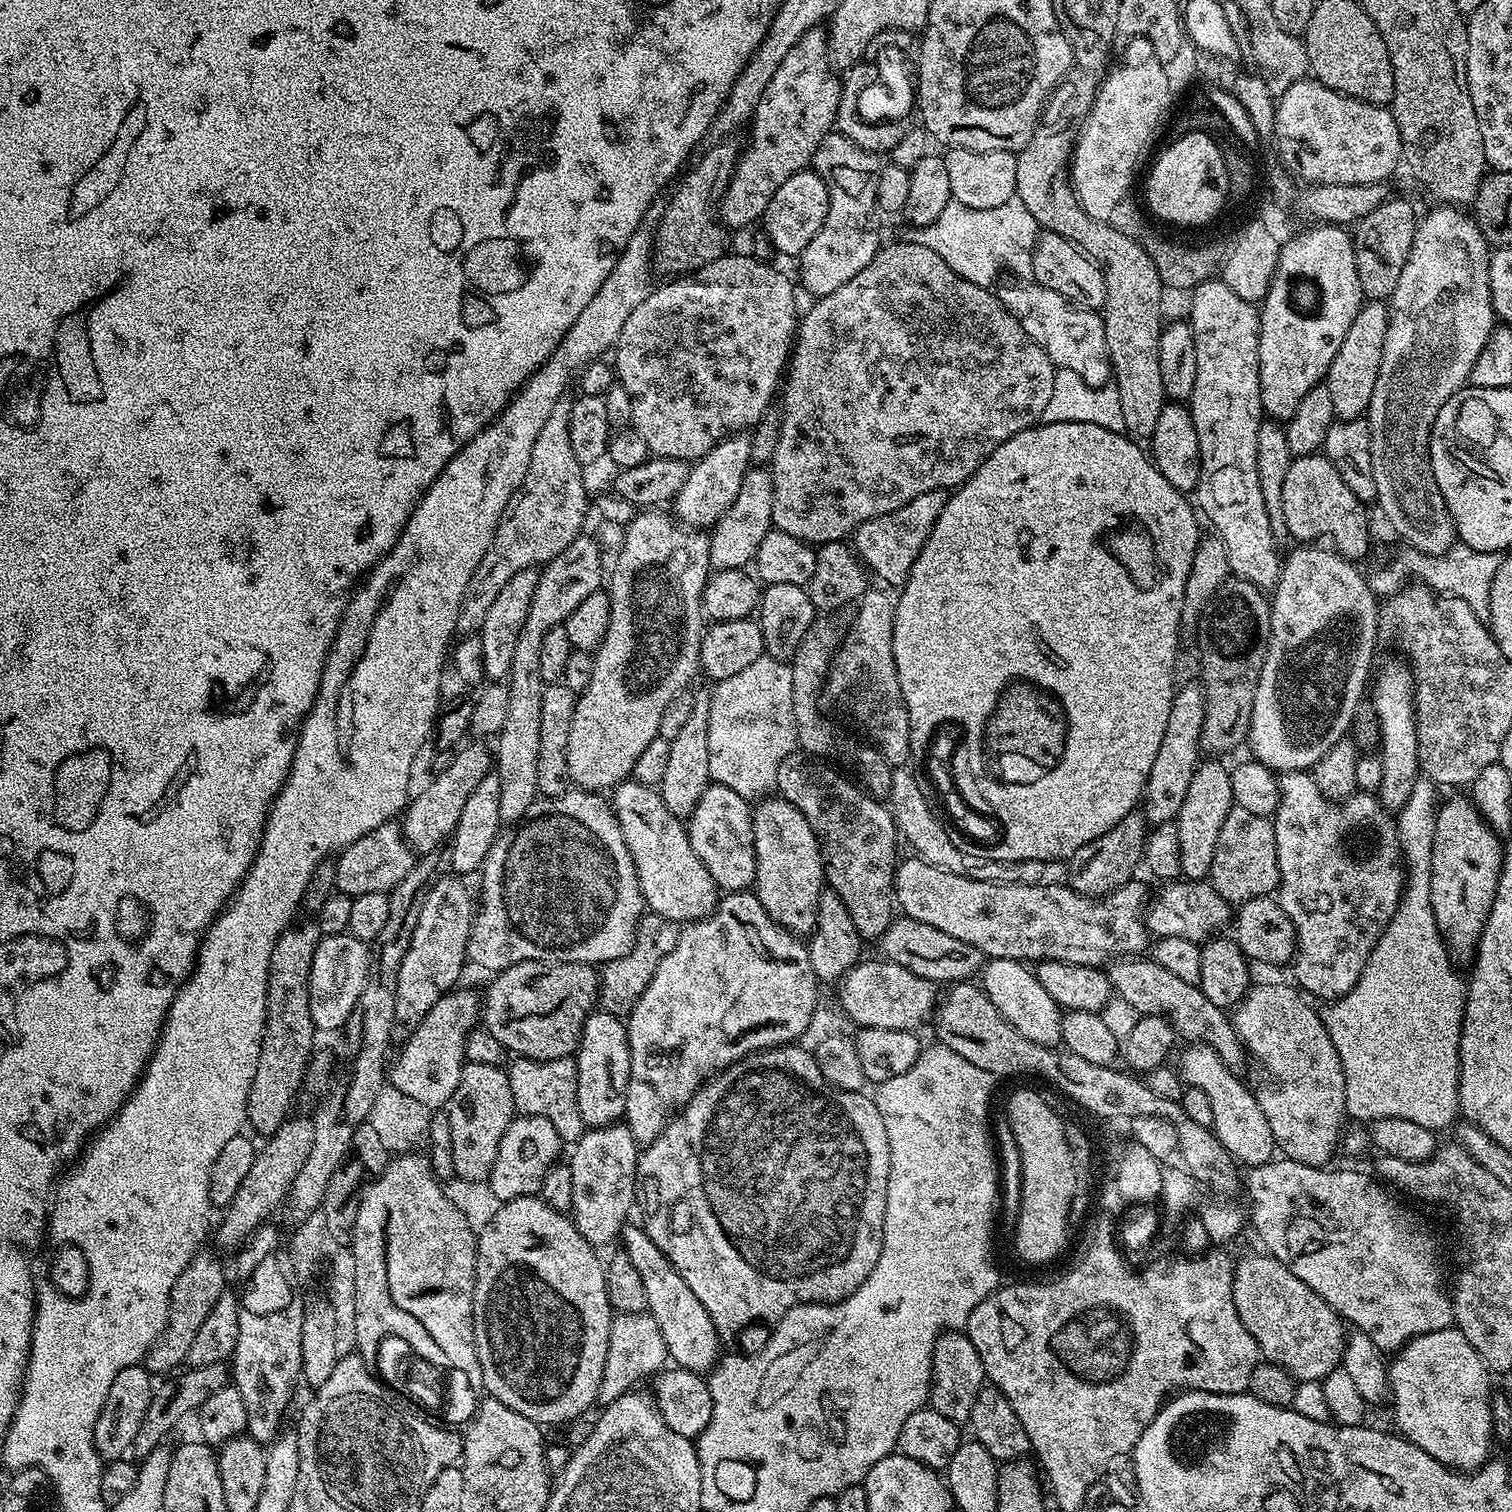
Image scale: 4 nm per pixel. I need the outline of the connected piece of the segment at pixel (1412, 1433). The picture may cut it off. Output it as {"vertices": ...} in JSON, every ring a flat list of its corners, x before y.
{"vertices":[[1453,1326,1443,1328,1430,1334,1422,1334,1404,1345,1395,1353,1388,1369,1390,1381,1390,1405,1396,1411,1396,1424,1399,1435,1405,1440,1411,1440,1421,1448,1437,1450,1436,1448,1476,1448,1480,1456,1488,1452,1488,1447,1494,1444,1492,1428,1492,1397,1494,1389,1488,1381,1490,1369,1484,1360,1466,1342,1459,1328]]}

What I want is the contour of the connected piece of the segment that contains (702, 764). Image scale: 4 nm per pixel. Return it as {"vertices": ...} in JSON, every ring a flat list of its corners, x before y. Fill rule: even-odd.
{"vertices":[[711,691,696,692,692,697,690,718,682,725,682,730,670,740,670,759,659,786,662,802,670,814,687,818,691,816,698,798,707,790,712,775,710,774,710,700]]}

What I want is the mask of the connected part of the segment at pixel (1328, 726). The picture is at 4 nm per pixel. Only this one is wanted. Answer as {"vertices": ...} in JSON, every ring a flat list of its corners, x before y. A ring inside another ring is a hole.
{"vertices":[[1296,546,1292,553,1287,553,1280,569,1280,580,1276,583,1270,596,1272,617,1270,618,1270,638,1266,662,1262,666,1262,674,1258,678,1258,690,1254,694,1254,710,1250,718,1250,730,1246,741,1247,747,1252,747,1251,755,1260,763,1271,768,1273,773,1303,772,1310,770,1338,741,1349,735,1348,727,1357,719,1356,711,1360,708,1360,699,1365,699,1364,683,1368,680,1368,671,1372,668,1372,655,1376,652,1376,636,1378,640,1378,599,1371,592,1368,576,1360,573,1355,563,1345,560,1331,546]]}

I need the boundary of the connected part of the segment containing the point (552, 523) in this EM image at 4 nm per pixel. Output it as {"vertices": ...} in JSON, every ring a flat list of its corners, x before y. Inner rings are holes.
{"vertices":[[561,398,554,410,550,410,546,426,542,426,538,433,534,450,530,450,526,478,510,498,494,530,494,538,486,554,482,554,482,562,478,562,478,570,474,570,470,578,470,586,466,586,456,623,457,633,479,633,494,598,498,598,502,586,506,586,506,582,510,582,518,570,550,563,585,531,584,519,588,512,590,516,590,496,588,500,588,488,584,485,585,469,578,458,574,458,574,449,570,444,572,403,571,399]]}

